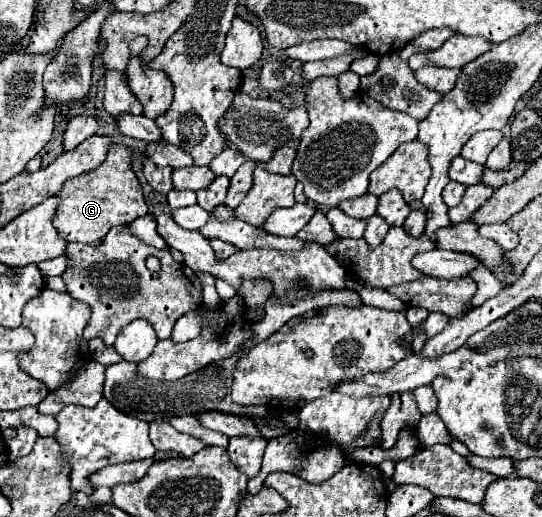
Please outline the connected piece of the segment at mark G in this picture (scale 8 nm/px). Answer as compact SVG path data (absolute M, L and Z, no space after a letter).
M111 144L107 150L105 162L93 170L91 174L81 174L63 184L63 188L55 194L61 198L53 226L57 228L59 236L67 242L83 242L91 246L99 246L111 226L131 224L135 218L147 214L147 204L143 198L141 184L131 170L131 152L125 146Z

